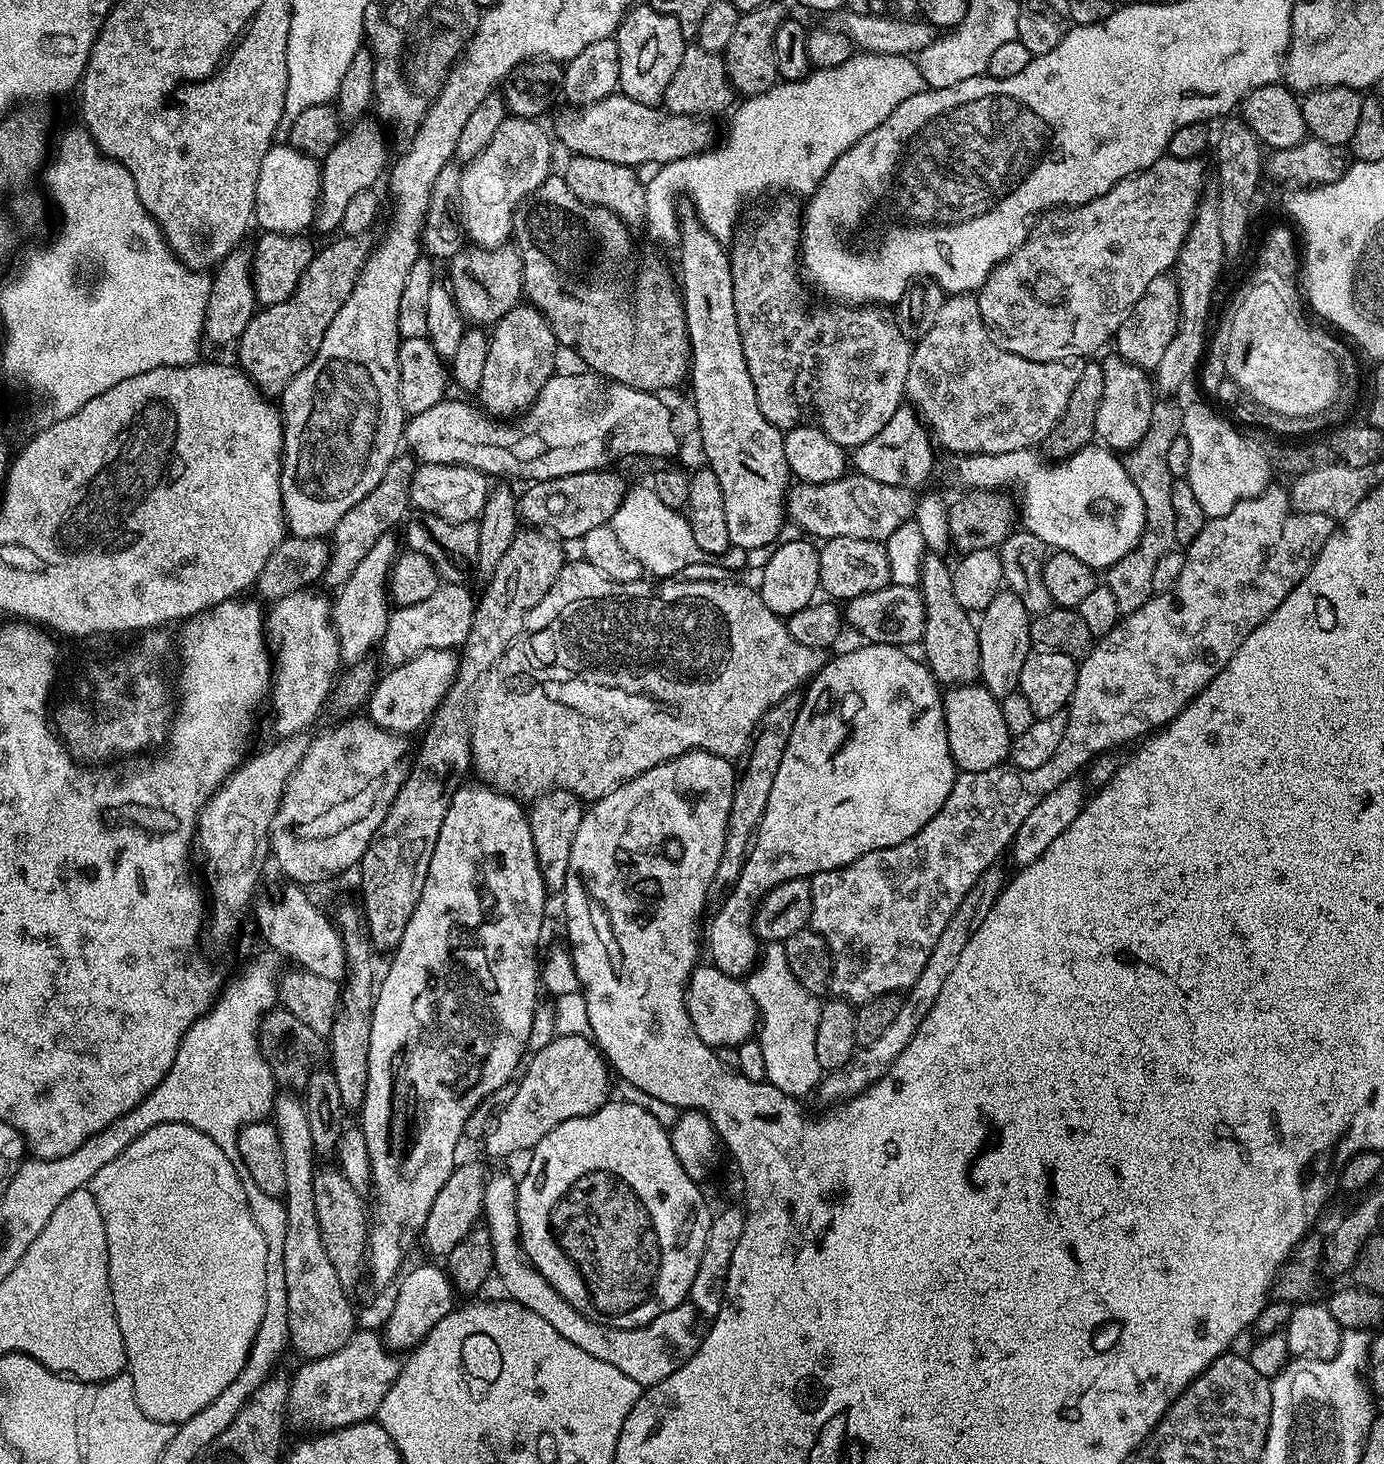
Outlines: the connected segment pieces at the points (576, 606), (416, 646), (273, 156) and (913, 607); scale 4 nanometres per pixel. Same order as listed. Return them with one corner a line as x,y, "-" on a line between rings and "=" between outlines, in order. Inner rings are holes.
576,558
576,561
565,563
564,569
558,574
558,578
554,578
554,582
550,586
550,590
542,598
542,602
538,602
538,606
534,606
534,610
530,610
530,614
524,620
524,629
522,634
510,645
502,654
502,658
498,658
498,662
494,662
492,669
484,675
480,681
475,693
474,703
471,705
471,726
472,726
472,752
471,759
474,761
474,772
476,772
483,783
499,790
507,792
509,796
515,796
521,802
531,802
537,796
544,795
545,792
559,790
561,792
570,792
573,796
584,802
595,802
603,798
606,794
610,794
610,790
614,790
618,786
622,786
628,780
638,778
646,770
650,770
654,766
658,766
667,760
673,760
676,756
682,755
683,752
713,752
719,756
729,758
738,758
746,750
746,746
752,737
752,731
760,725
762,714
766,714
766,710
770,706
774,706
782,698
786,698
791,692
797,691
801,686
807,685
812,677
824,667
826,656
821,649
811,648
810,646
802,646
798,642
794,642
794,638
790,638
788,633
788,625
777,613
770,610
770,606
766,606
766,602
762,602
759,591
755,587
747,588
744,584
719,584
716,580
684,580
686,578
665,578
659,582
653,582
648,578
641,578
634,582
618,582
612,580
609,576
603,576
594,566
590,566
583,558
=
460,582
441,583
430,598
423,599
417,605
397,607
389,615
384,637
378,645
378,651
384,655
385,665
405,664
410,662
412,656
426,650
456,650
463,645
466,634
470,634
470,622
474,618
477,601
474,592
472,596
471,590
463,586
=
287,142
273,143
258,170
255,223
260,223
264,232
300,234
307,224
309,227
313,223
319,203
320,164
317,157
307,156
=
889,583
882,590
862,594
847,601
842,612
843,619
869,644
895,644
897,646
919,645
924,639
924,598
919,587
898,586

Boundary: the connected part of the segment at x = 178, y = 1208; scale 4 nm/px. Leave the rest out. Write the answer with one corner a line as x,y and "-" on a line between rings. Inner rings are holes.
159,1124
130,1142
130,1146
126,1146
126,1150
122,1150
122,1154
118,1154
114,1162
102,1166
102,1170
94,1174
87,1186
94,1194
94,1202
98,1202
102,1226
106,1226
110,1290
114,1314
118,1318
118,1330
122,1330
122,1342
126,1346
126,1370
134,1382
134,1398
142,1414
163,1424
185,1424
187,1420
194,1418
194,1414
206,1410
206,1406
210,1406
210,1402
214,1402
218,1394
222,1394
222,1390
226,1390
226,1386
230,1386
230,1382
238,1378
238,1374
248,1365
248,1355
258,1334
262,1314
266,1310
266,1238
262,1230
258,1230
258,1222
254,1222
244,1193
245,1181
238,1168
236,1173
235,1167
237,1165
233,1157
224,1153
209,1136
194,1130
194,1126

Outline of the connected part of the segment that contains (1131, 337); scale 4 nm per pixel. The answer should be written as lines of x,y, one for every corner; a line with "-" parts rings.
1168,274
1154,278
1154,282
1146,286
1146,294
1142,294
1142,298
1134,302
1126,323
1116,331
1115,351
1131,364
1145,370
1155,370
1158,362
1162,362
1162,354
1166,354
1166,346
1170,346
1179,325
1180,299
1175,279

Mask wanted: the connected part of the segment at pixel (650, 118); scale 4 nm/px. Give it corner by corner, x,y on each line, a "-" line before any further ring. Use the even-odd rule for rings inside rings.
623,94
604,96
592,104
583,105
579,110
568,111
572,112
564,112
556,120
557,137
555,136
555,139
557,141
560,139
569,148
569,153
577,156
602,158
606,162
618,162
631,168
641,166
640,164
659,166
693,156
713,147
714,144
712,128
704,121
707,119
695,116
675,116
670,111
661,110
651,104
643,104

